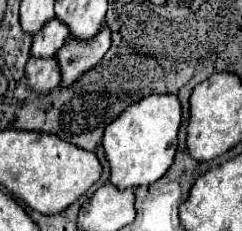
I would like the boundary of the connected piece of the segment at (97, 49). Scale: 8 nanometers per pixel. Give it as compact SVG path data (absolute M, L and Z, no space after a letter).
M103 27L87 43L69 39L57 53L59 71L63 71L61 87L69 87L71 83L75 83L75 79L83 77L91 67L99 65L109 47L111 47L111 31L107 27Z

